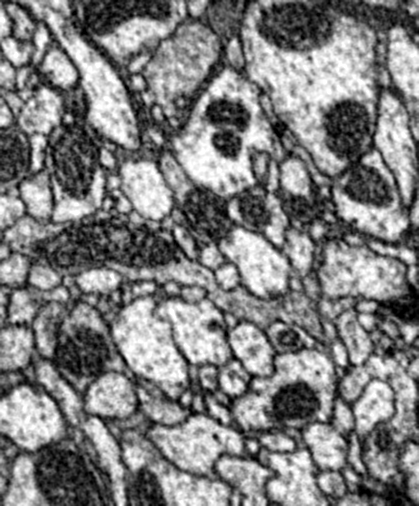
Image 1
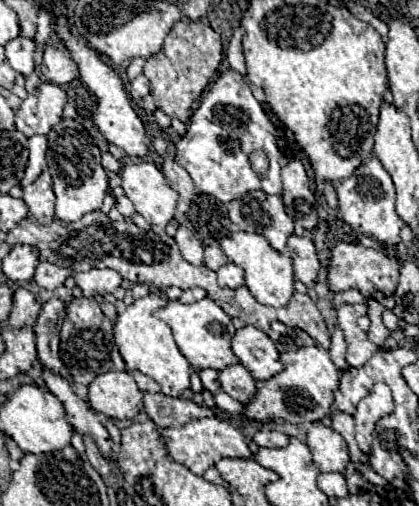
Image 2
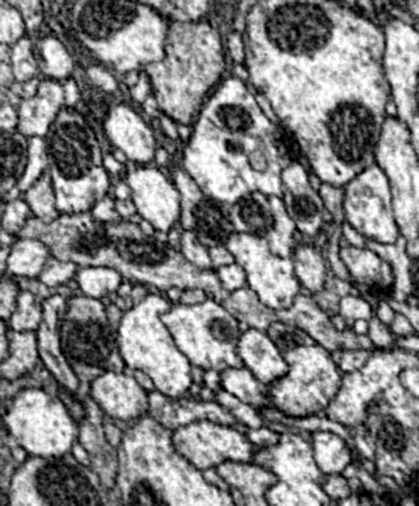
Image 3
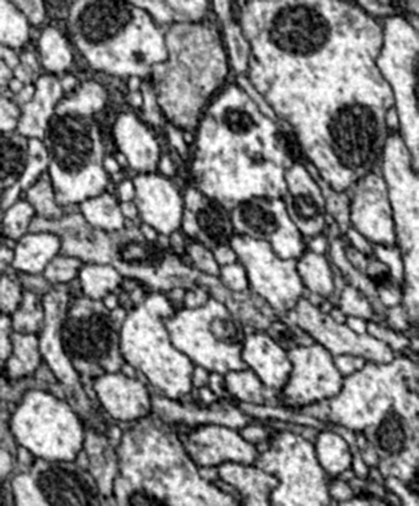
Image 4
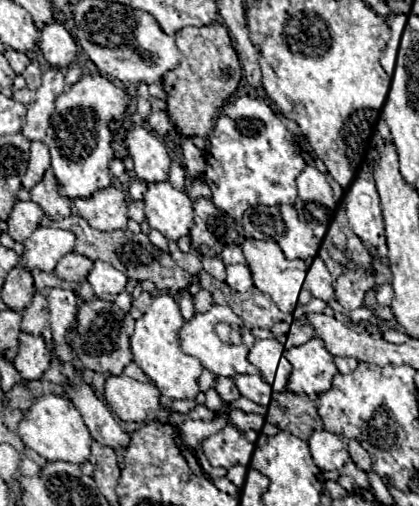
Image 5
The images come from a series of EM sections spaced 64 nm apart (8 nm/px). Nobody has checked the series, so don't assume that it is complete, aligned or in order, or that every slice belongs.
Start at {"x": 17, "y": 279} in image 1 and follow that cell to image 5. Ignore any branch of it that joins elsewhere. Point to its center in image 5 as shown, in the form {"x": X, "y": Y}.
{"x": 46, "y": 247}

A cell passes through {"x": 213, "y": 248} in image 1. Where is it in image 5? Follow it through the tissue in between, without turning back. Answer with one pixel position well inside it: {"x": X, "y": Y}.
{"x": 232, "y": 255}

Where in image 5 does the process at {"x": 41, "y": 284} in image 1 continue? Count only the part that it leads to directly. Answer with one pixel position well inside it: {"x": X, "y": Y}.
{"x": 74, "y": 268}

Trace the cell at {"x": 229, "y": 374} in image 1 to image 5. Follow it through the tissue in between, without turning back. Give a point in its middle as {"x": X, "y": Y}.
{"x": 254, "y": 387}

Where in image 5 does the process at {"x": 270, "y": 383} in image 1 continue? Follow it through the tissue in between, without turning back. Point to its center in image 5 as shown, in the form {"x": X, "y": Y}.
{"x": 313, "y": 371}

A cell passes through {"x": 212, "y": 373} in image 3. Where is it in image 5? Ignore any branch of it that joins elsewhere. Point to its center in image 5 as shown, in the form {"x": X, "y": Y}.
{"x": 227, "y": 388}

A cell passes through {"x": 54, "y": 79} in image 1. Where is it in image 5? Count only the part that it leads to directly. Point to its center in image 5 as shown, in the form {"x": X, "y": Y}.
{"x": 59, "y": 49}

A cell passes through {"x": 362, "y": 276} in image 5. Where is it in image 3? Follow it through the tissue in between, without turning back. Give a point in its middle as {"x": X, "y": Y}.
{"x": 351, "y": 309}

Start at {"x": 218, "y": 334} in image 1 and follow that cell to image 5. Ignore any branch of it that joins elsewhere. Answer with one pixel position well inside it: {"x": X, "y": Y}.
{"x": 199, "y": 337}

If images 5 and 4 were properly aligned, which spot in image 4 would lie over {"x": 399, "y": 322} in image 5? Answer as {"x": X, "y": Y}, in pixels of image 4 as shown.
{"x": 406, "y": 324}

